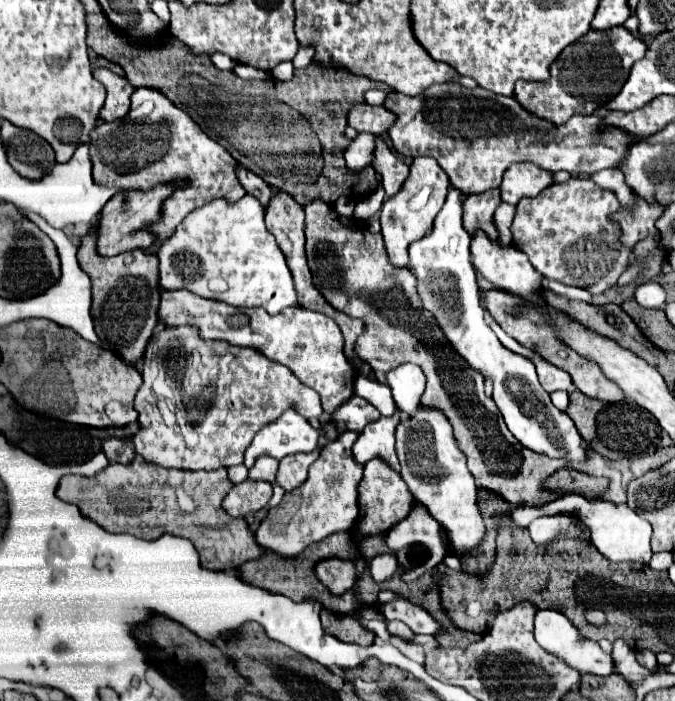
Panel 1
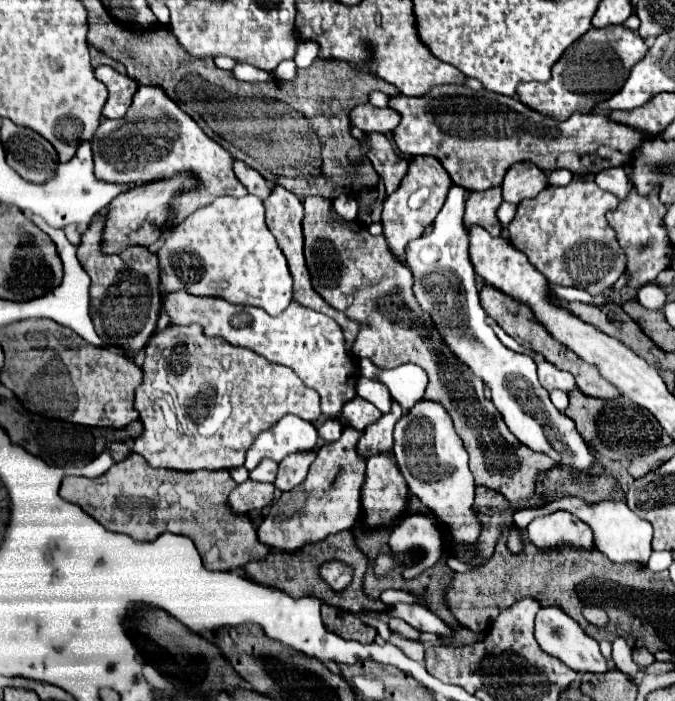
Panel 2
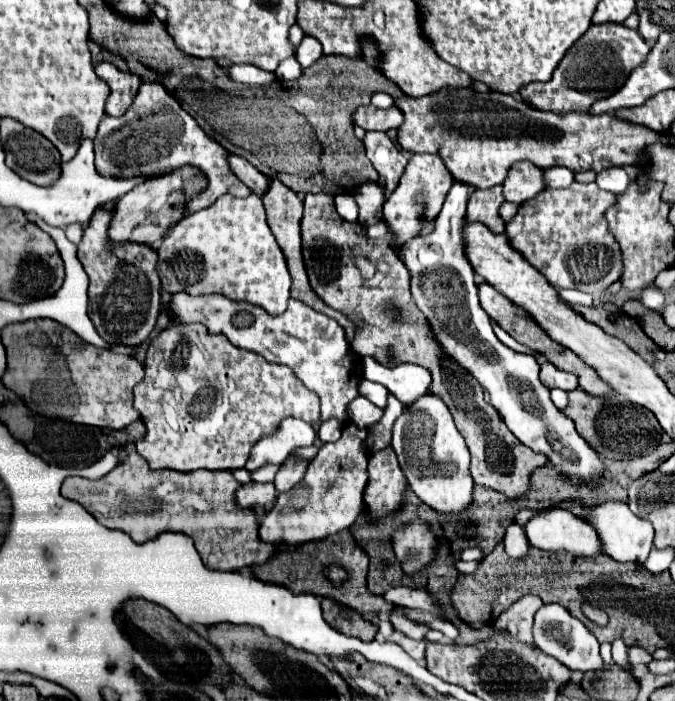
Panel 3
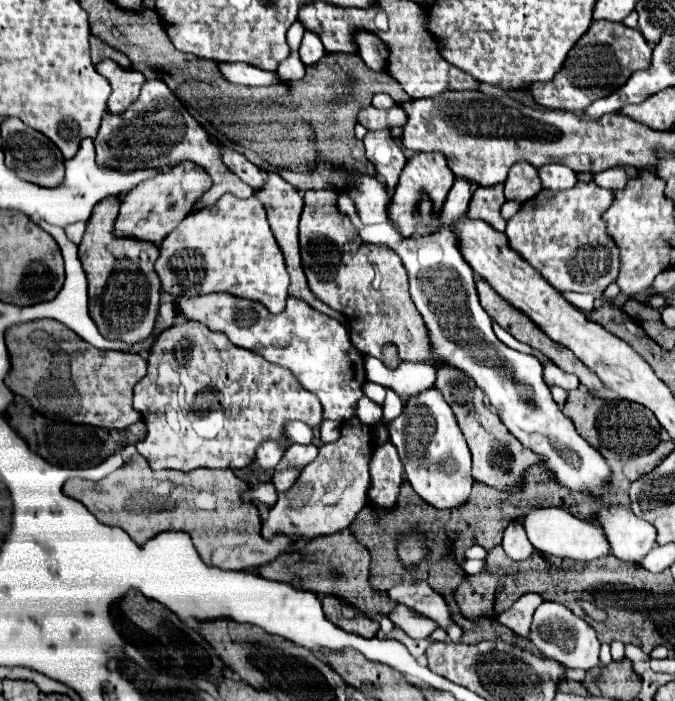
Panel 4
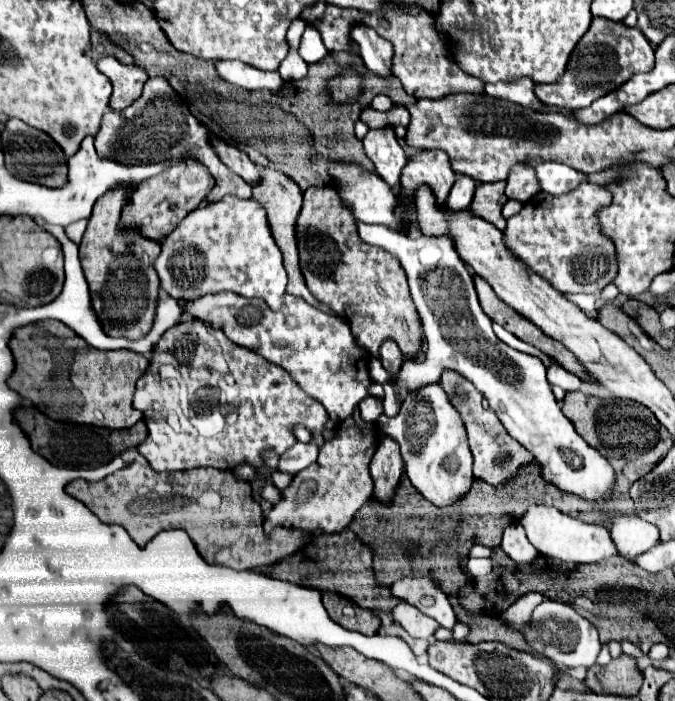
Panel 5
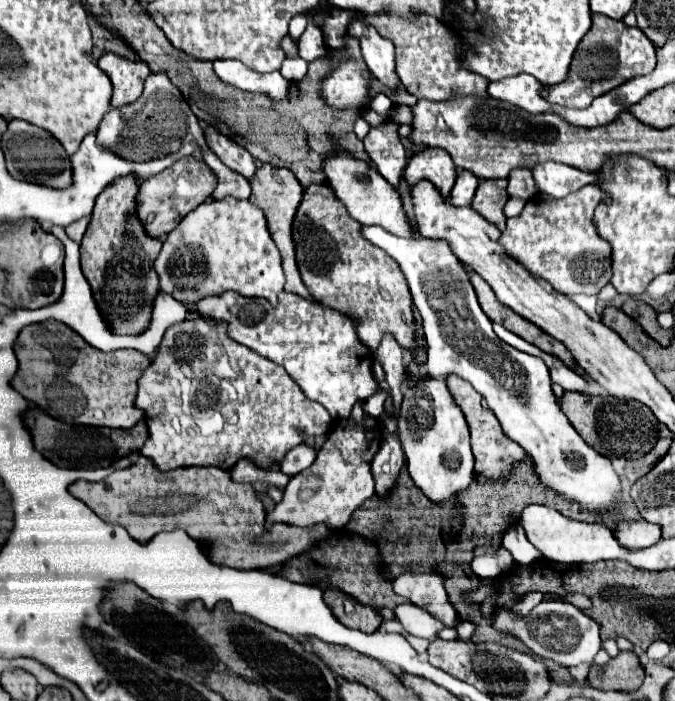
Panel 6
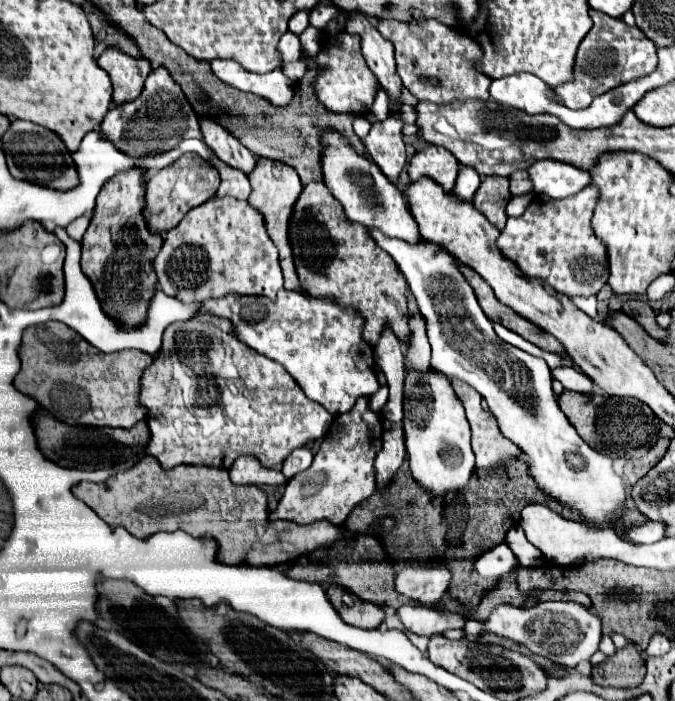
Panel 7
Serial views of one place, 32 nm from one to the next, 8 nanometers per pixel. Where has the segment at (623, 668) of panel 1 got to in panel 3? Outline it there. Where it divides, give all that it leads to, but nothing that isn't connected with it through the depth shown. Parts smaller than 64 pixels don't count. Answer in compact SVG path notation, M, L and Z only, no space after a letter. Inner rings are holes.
M614 640L614 642L612 642L612 660L614 660L618 666L630 664L628 654L626 654L626 644L624 644L622 640Z

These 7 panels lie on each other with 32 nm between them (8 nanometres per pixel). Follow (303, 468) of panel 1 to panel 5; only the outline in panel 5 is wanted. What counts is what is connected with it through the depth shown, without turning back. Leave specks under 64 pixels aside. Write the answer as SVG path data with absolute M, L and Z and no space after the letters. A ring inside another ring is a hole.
M274 470L274 472L270 474L270 478L268 478L268 482L274 484L278 490L284 490L284 488L290 484L290 480L292 480L292 474L284 474L284 472L280 472L280 470Z

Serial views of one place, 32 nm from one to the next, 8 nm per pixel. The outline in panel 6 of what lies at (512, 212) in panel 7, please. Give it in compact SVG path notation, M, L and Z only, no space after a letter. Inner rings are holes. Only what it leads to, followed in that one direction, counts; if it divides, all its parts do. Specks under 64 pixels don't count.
M510 198L508 204L504 206L504 214L506 214L508 218L510 218L510 216L518 216L518 214L524 210L526 202L528 202L528 200L522 200L522 198Z

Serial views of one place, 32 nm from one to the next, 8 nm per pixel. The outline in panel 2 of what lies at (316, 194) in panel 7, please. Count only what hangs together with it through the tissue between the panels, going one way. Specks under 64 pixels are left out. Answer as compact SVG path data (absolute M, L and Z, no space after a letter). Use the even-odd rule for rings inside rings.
M308 196L304 200L302 226L304 256L312 286L332 308L360 324L352 352L358 358L370 358L380 368L396 368L404 362L422 366L430 378L424 398L442 402L452 416L456 432L470 454L470 472L476 484L504 494L510 502L520 502L532 496L536 474L552 468L554 462L516 440L506 428L500 412L486 400L480 378L448 352L430 316L420 310L412 294L412 272L392 258L386 240L374 238L374 250L368 250L370 236L354 224L342 218L338 220L332 200L324 196Z

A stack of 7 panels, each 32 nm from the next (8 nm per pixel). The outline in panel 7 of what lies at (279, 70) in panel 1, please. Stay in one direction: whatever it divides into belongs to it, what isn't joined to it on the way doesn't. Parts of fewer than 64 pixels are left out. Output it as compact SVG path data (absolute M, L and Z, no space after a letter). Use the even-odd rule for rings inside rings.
M300 60L290 62L290 64L284 66L284 74L286 74L290 80L298 82L298 80L302 80L302 76L306 74L306 66L304 66L304 62L300 62ZM300 74L302 74L302 76L300 76Z

